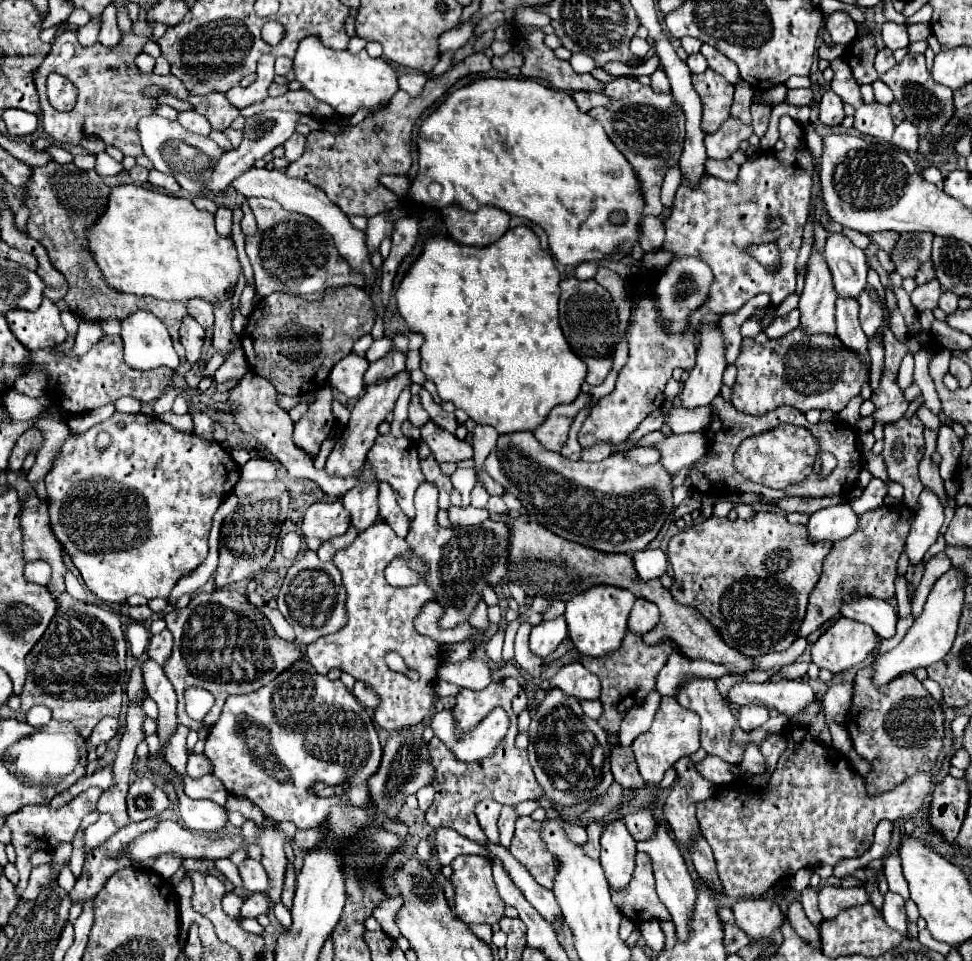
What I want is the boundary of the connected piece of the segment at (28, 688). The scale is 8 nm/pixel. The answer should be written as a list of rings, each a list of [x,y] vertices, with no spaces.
[[[68,592],[60,594],[58,602],[60,602],[58,612],[52,618],[48,630],[44,632],[44,638],[40,638],[32,654],[28,654],[28,678],[20,694],[22,712],[26,714],[36,704],[48,706],[54,714],[54,720],[74,724],[74,728],[86,738],[102,718],[106,716],[118,718],[120,714],[122,688],[126,682],[126,666],[124,666],[126,636],[118,614],[104,610],[100,606],[78,602]]]

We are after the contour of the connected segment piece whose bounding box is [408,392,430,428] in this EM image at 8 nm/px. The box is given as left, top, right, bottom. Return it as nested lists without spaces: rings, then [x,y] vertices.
[[[414,392],[414,396],[412,396],[412,400],[410,400],[410,408],[408,408],[408,420],[412,422],[412,426],[420,426],[420,424],[424,424],[424,422],[428,422],[430,420],[430,416],[428,416],[428,412],[422,408],[422,404],[420,404],[420,398],[418,398],[418,394]]]

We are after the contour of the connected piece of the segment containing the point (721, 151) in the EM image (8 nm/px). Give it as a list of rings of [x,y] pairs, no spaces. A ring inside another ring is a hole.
[[[730,116],[722,126],[720,130],[712,132],[712,134],[706,134],[706,152],[708,152],[708,158],[714,158],[714,160],[724,160],[724,158],[730,158],[730,154],[734,150],[738,150],[740,142],[742,140],[748,140],[750,136],[754,134],[752,126],[750,124],[744,124],[740,122],[738,118]]]

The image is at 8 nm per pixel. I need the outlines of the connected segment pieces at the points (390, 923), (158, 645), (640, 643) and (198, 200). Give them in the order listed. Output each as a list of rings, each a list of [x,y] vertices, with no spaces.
[[[386,898],[386,900],[382,900],[380,906],[376,906],[374,912],[372,912],[372,916],[380,922],[382,930],[384,930],[388,936],[392,936],[392,938],[396,938],[396,936],[400,934],[396,922],[394,922],[396,912],[400,910],[400,906],[402,906],[402,900],[400,900],[400,898]]]
[[[168,630],[160,632],[158,636],[152,636],[150,638],[150,644],[148,644],[148,656],[158,662],[160,666],[172,656],[172,634]]]
[[[628,630],[628,634],[624,636],[624,646],[620,646],[620,650],[616,650],[616,654],[612,654],[612,658],[584,658],[578,656],[578,660],[600,678],[602,682],[602,694],[600,694],[600,702],[604,706],[604,714],[596,720],[604,730],[608,732],[618,732],[620,730],[620,720],[624,718],[624,714],[632,708],[644,702],[646,694],[650,690],[655,689],[656,677],[660,668],[664,666],[668,656],[672,653],[672,639],[664,637],[664,641],[658,646],[646,645],[640,634],[632,634]]]
[[[194,196],[194,198],[192,198],[192,204],[194,204],[196,208],[200,208],[200,210],[208,210],[210,214],[214,214],[214,212],[218,210],[218,206],[214,204],[214,200],[210,200],[208,196]]]

